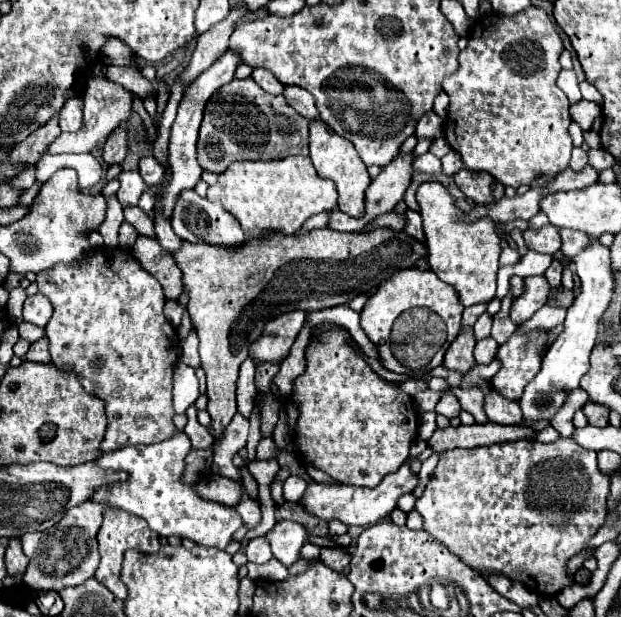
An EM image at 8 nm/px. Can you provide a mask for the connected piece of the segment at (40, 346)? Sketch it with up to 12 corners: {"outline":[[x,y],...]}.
{"outline":[[48,339],[30,345],[26,359],[50,363]]}

